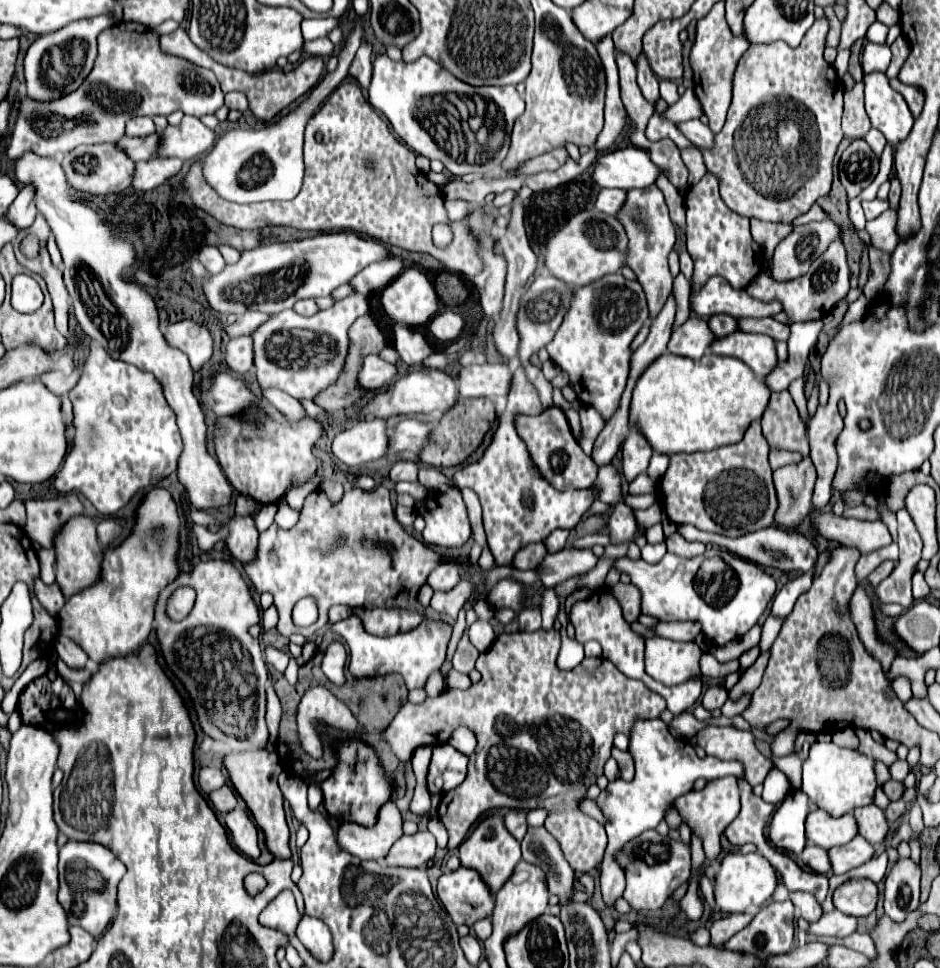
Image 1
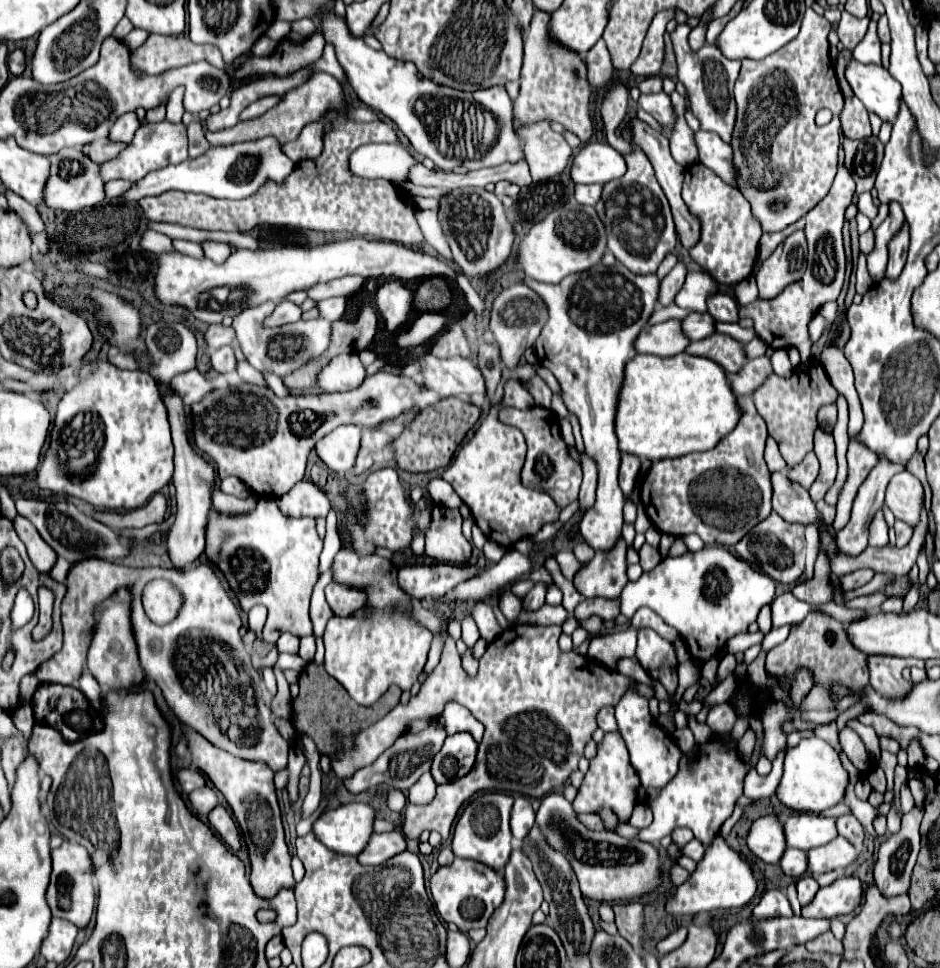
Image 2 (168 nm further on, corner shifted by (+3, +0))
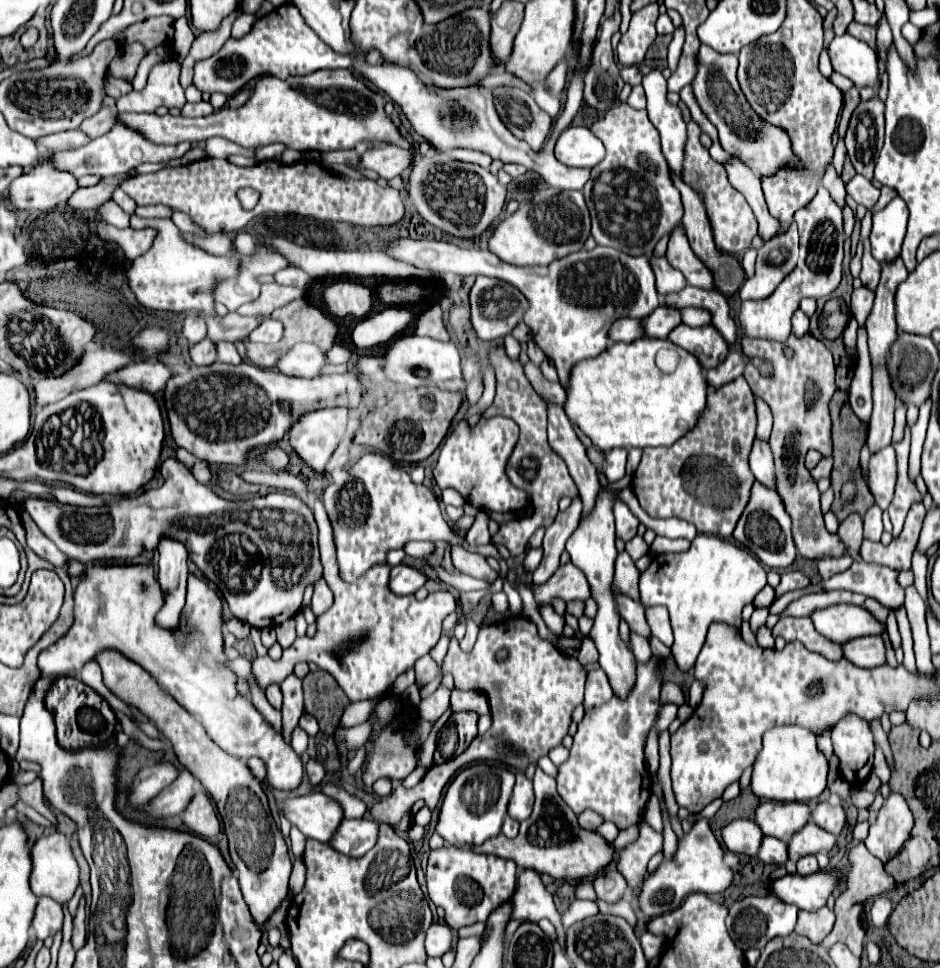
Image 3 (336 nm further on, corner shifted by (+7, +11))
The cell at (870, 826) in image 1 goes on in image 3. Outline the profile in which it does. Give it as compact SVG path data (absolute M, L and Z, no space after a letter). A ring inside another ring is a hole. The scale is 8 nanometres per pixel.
M824 801L814 807L812 821L834 835L840 835L846 827L846 811L842 805L830 805L828 801Z

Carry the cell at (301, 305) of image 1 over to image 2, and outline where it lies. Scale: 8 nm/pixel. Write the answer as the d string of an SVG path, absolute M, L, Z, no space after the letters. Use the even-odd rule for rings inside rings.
M284 300L284 302L280 302L280 304L274 308L272 316L268 316L268 318L264 320L264 328L274 328L274 326L280 326L280 324L288 324L288 322L298 322L300 316L302 316L300 306L294 304L294 302Z

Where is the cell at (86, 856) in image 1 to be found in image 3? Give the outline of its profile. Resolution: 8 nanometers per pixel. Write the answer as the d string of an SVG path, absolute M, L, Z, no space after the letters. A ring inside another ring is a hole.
M52 833L52 835L40 837L32 849L32 865L34 867L32 867L32 875L30 875L30 887L32 887L34 895L38 895L38 897L46 895L46 897L58 901L60 905L68 903L74 897L74 893L80 885L80 867L72 853L70 841L64 833Z

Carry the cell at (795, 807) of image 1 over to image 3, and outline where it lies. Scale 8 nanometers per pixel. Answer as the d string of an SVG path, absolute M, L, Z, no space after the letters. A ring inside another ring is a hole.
M736 819L722 829L722 837L726 849L744 855L758 855L764 833L756 827L756 823L752 823L752 819Z

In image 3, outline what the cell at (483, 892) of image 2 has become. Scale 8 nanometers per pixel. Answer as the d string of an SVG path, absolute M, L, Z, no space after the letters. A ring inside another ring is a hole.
M442 847L428 855L426 881L428 881L430 901L446 911L444 919L448 927L456 931L476 921L484 923L490 911L502 905L514 893L516 863L504 861L496 855L474 853L468 847Z

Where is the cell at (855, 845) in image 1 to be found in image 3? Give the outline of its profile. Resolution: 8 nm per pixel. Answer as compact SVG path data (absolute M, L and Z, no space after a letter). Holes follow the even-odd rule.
M808 823L788 841L790 861L798 861L804 855L816 855L820 851L830 853L836 847L836 841L838 841L836 835L828 835L828 831L816 827L816 823Z

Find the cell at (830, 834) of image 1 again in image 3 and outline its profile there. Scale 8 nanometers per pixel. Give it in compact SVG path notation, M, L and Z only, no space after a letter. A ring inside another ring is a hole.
M766 801L756 809L754 821L760 825L764 835L788 841L800 827L812 819L812 807L808 803L776 803Z

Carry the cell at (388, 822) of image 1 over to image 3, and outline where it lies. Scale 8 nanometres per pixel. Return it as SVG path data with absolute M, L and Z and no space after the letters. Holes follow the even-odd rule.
M322 791L284 799L282 805L292 825L310 839L330 841L332 835L336 835L336 827L344 821L342 805Z

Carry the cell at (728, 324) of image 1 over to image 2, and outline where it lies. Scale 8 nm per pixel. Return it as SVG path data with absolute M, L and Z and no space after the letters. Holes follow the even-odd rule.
M692 312L688 318L682 320L682 334L688 340L702 340L714 332L712 326L714 326L714 318L708 318L708 314Z

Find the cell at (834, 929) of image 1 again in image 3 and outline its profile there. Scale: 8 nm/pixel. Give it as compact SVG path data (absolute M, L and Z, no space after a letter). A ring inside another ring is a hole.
M764 895L764 897L746 897L742 901L736 901L726 917L726 927L728 933L732 937L732 941L736 943L736 947L740 947L742 951L746 949L764 949L764 945L774 939L774 937L786 937L790 933L794 933L796 927L796 917L798 917L798 907L796 905L788 905L782 899L778 899L776 895Z

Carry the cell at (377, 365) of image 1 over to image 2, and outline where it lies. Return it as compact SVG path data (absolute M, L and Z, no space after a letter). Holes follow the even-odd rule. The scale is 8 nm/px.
M338 354L334 356L316 376L316 386L322 392L346 392L366 378L364 366L356 354Z

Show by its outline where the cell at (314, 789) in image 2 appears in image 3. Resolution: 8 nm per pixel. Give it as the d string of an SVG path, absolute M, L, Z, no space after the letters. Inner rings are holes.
M308 761L304 769L306 769L306 775L308 775L308 779L310 779L312 785L320 785L320 781L326 777L326 769L318 761Z

